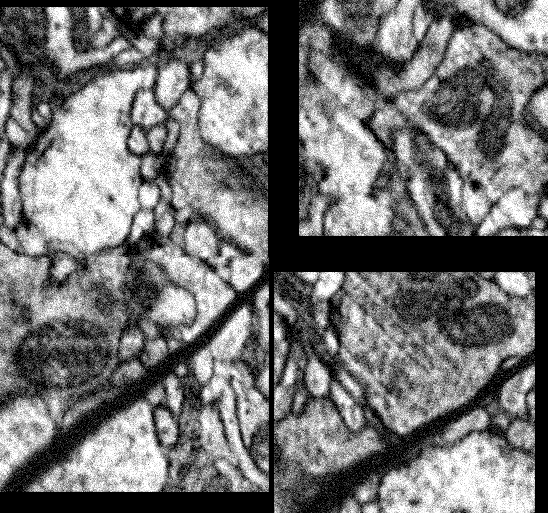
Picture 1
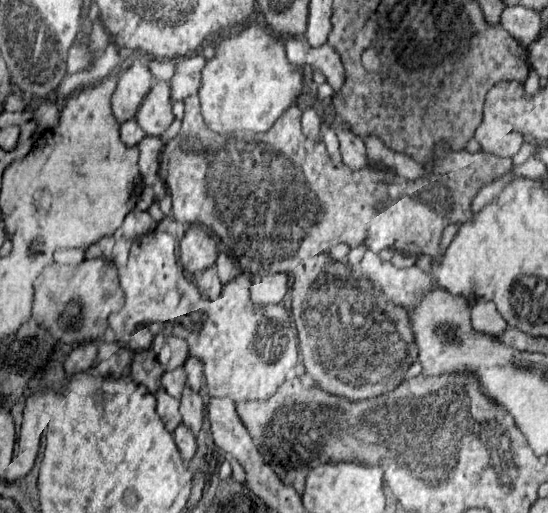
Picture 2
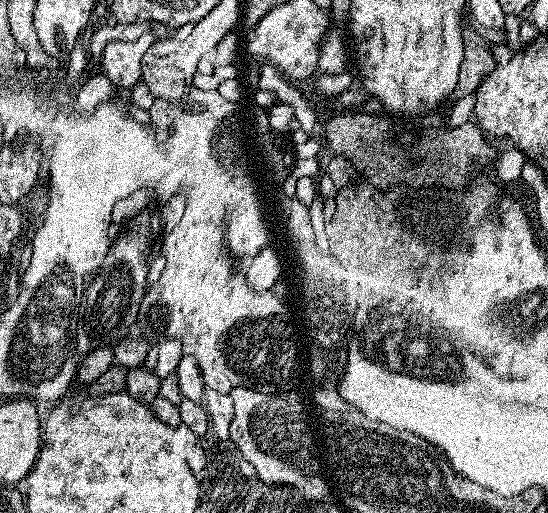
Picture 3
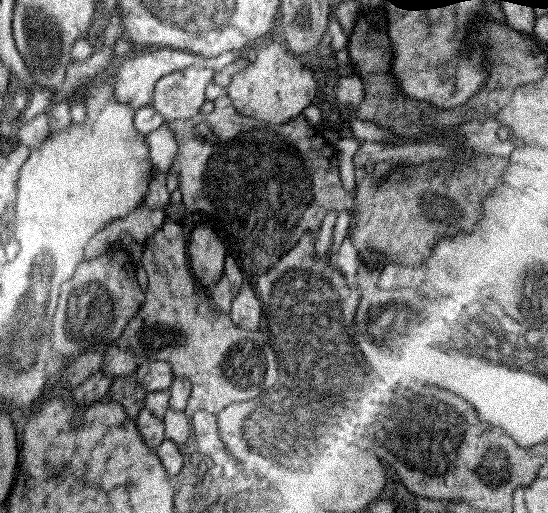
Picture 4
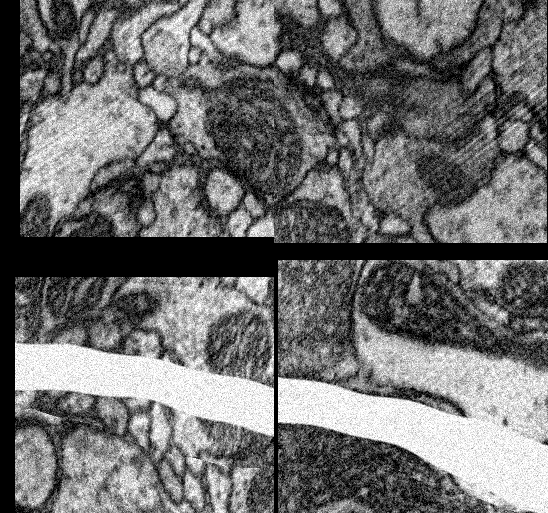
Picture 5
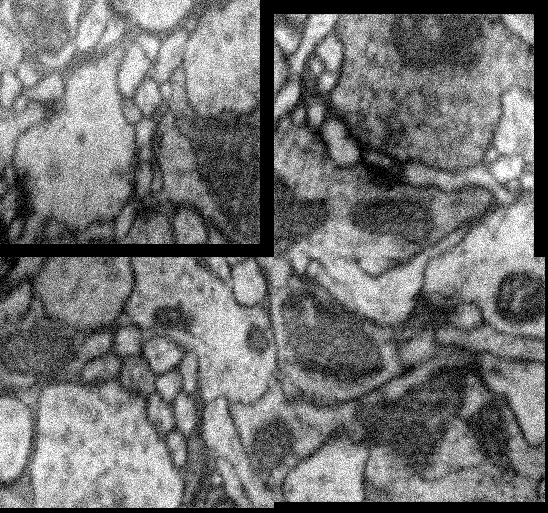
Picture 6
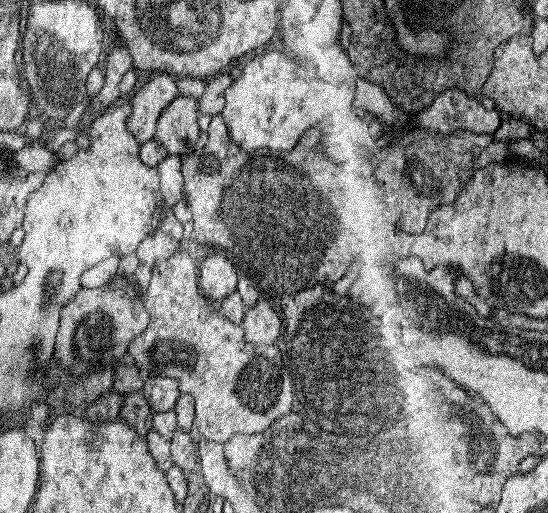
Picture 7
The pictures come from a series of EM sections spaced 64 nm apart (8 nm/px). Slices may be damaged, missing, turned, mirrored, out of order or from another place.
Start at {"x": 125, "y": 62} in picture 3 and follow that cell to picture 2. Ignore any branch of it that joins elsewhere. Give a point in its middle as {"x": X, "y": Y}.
{"x": 135, "y": 81}

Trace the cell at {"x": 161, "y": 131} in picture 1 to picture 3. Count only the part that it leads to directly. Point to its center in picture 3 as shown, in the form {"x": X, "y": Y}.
{"x": 167, "y": 71}

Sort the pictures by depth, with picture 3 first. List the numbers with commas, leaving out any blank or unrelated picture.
3, 5, 4, 7, 2, 6, 1

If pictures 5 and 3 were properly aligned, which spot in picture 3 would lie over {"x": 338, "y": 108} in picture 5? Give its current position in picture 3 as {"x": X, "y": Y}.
{"x": 307, "y": 148}

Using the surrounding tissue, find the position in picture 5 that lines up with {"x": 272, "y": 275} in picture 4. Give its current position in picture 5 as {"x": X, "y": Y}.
{"x": 278, "y": 214}

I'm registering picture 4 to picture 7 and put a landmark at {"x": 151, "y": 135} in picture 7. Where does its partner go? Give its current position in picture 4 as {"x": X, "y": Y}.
{"x": 149, "y": 106}

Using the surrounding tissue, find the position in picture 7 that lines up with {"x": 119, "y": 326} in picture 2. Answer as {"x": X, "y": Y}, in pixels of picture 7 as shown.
{"x": 141, "y": 348}

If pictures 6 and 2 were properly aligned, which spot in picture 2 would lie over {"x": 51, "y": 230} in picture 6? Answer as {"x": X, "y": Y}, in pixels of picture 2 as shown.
{"x": 46, "y": 255}

